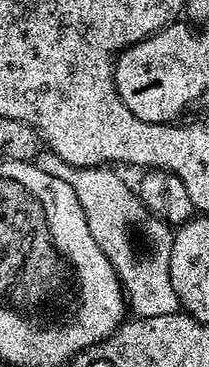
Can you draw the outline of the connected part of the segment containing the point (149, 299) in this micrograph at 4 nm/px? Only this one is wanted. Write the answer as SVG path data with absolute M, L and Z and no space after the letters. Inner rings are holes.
M47 148L37 153L34 165L42 168L42 172L47 172L50 176L58 176L58 180L66 180L66 184L74 188L74 196L78 196L78 204L82 204L82 212L86 212L86 224L90 224L90 236L98 240L98 248L106 252L106 260L110 260L110 264L115 268L125 289L125 301L131 313L139 318L179 313L180 298L174 292L174 284L170 280L173 227L167 222L151 217L147 208L140 203L139 193L133 187L131 190L112 171L115 169L107 165L66 164L62 156ZM139 226L144 226L144 234L148 237L148 258L142 259L141 262L136 259L136 250L132 247L132 237L135 236Z

